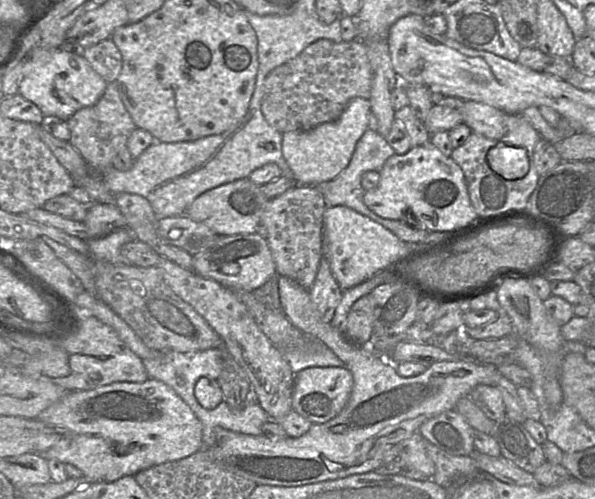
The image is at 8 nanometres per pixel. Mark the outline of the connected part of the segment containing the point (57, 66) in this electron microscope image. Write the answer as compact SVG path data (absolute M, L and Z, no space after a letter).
M40 48L32 51L24 62L18 94L34 103L47 121L67 121L78 110L94 105L107 84L81 54L61 48Z

